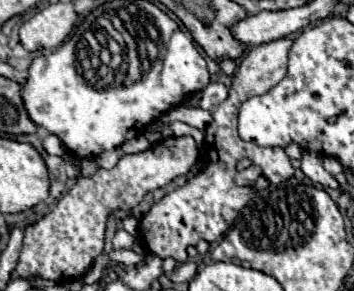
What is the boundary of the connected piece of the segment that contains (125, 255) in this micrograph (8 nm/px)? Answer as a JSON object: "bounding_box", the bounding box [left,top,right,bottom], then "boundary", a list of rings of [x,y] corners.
{"bounding_box":[110,249,144,265],"boundary":[[[122,249],[122,251],[112,251],[112,253],[110,253],[110,259],[118,261],[118,263],[124,263],[124,265],[136,265],[136,263],[144,261],[144,257],[142,257],[142,255],[134,253],[134,251],[130,251],[130,249]]]}

